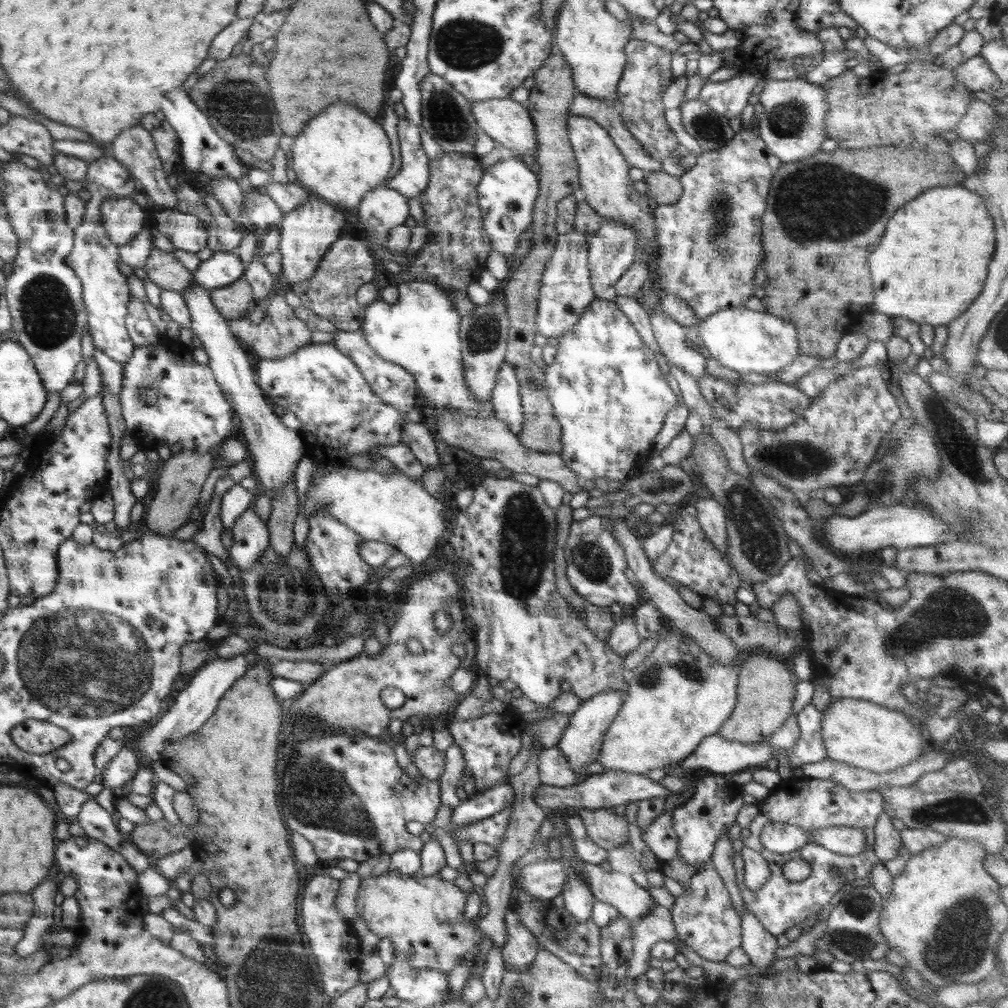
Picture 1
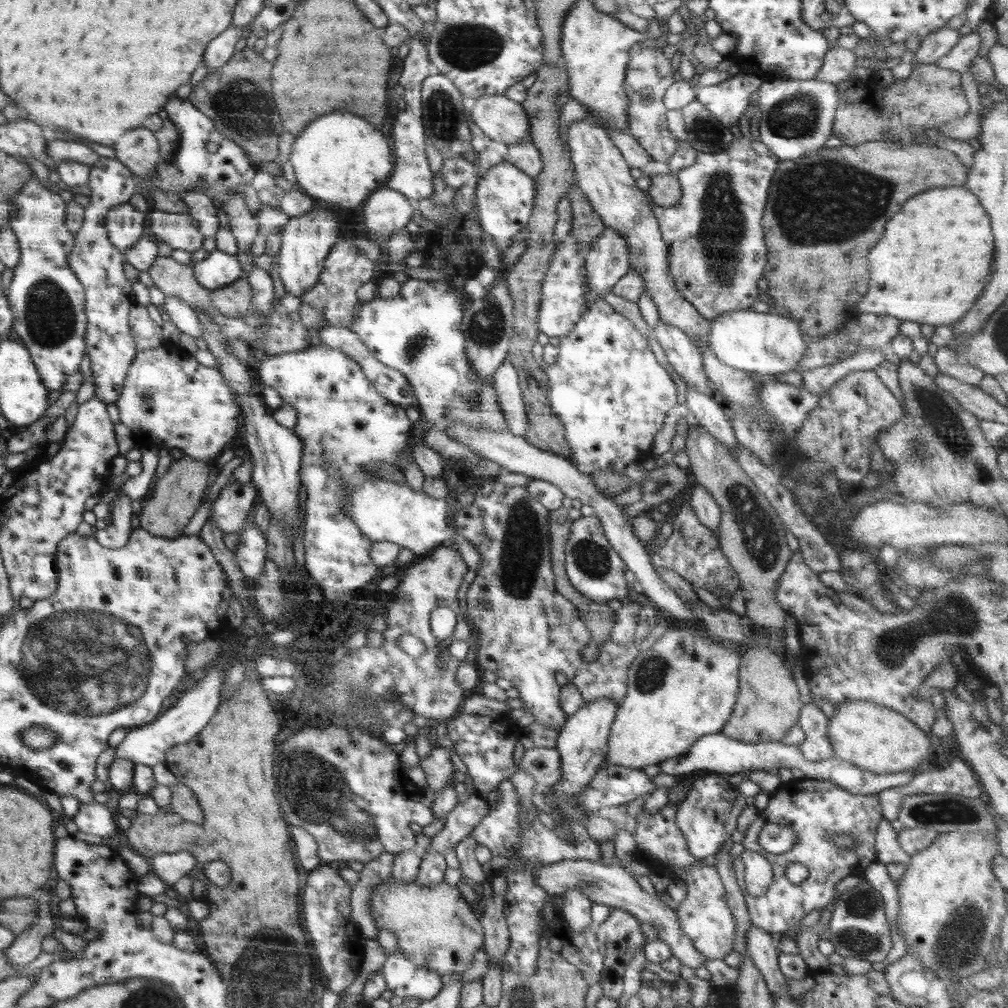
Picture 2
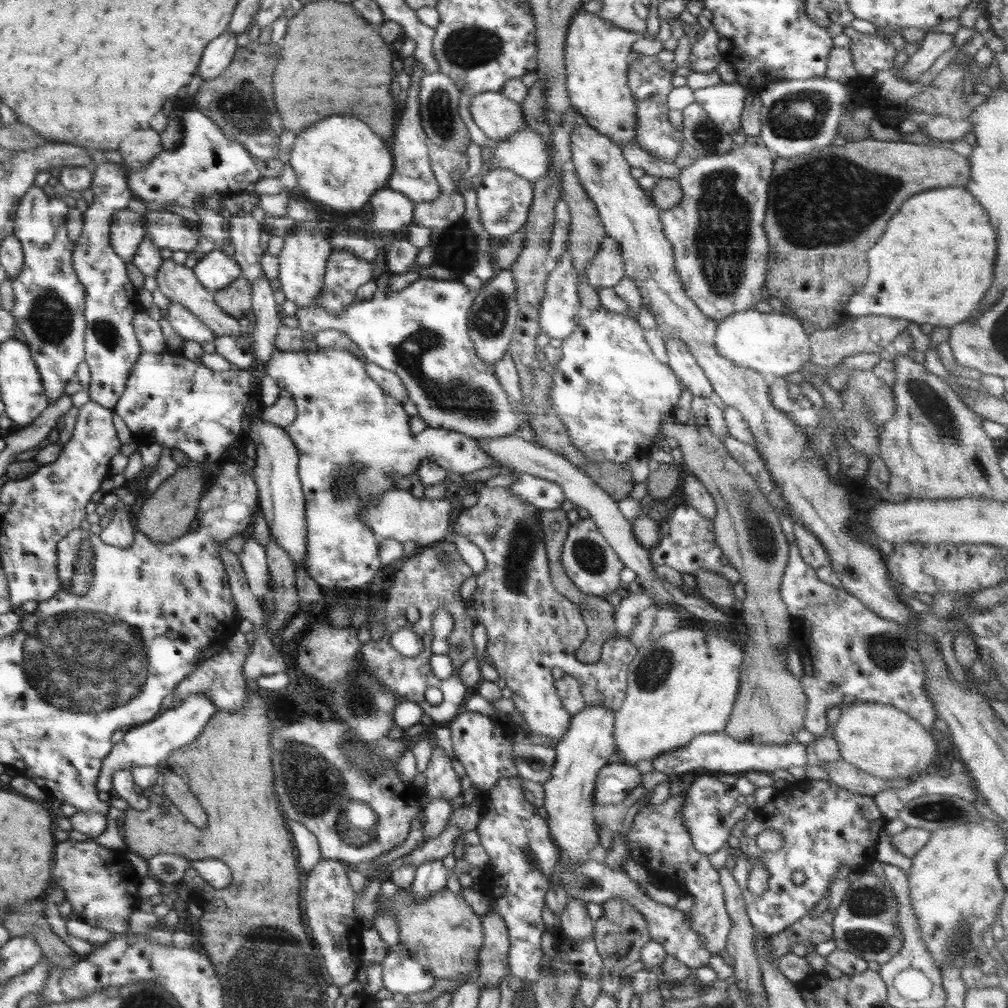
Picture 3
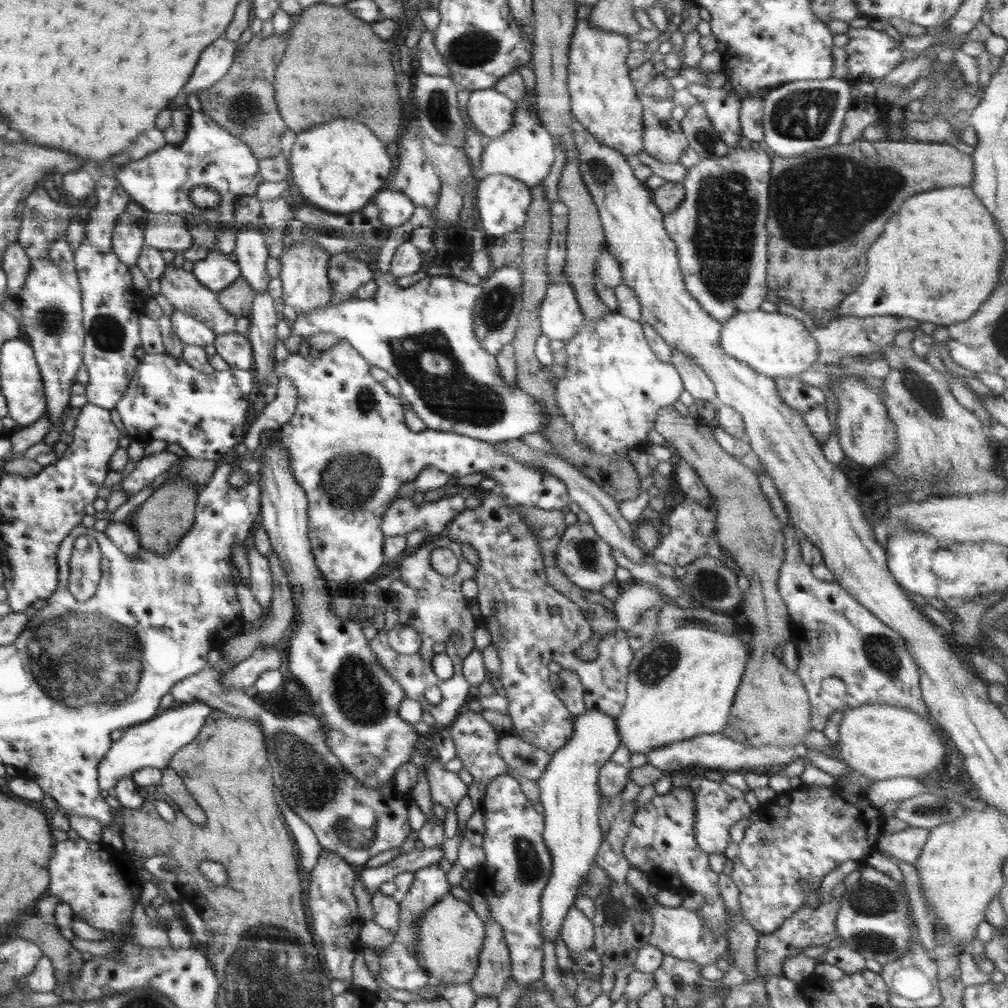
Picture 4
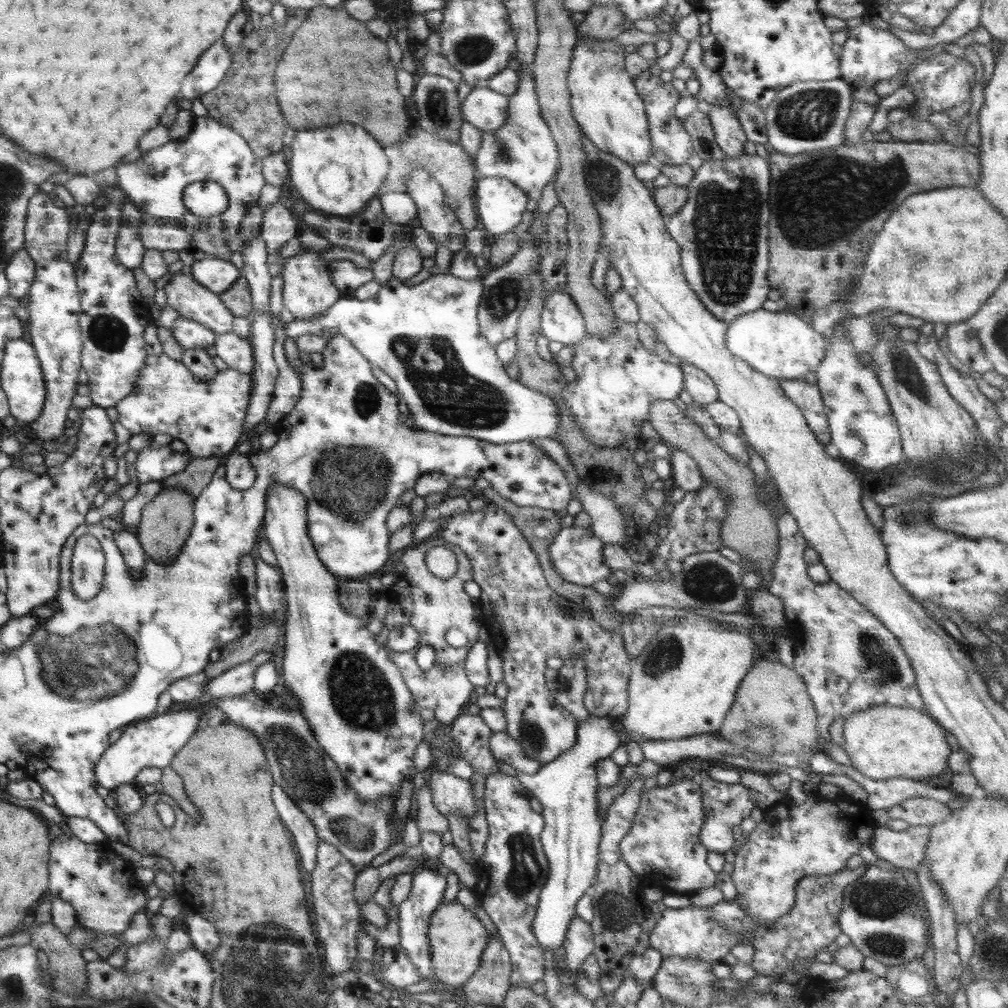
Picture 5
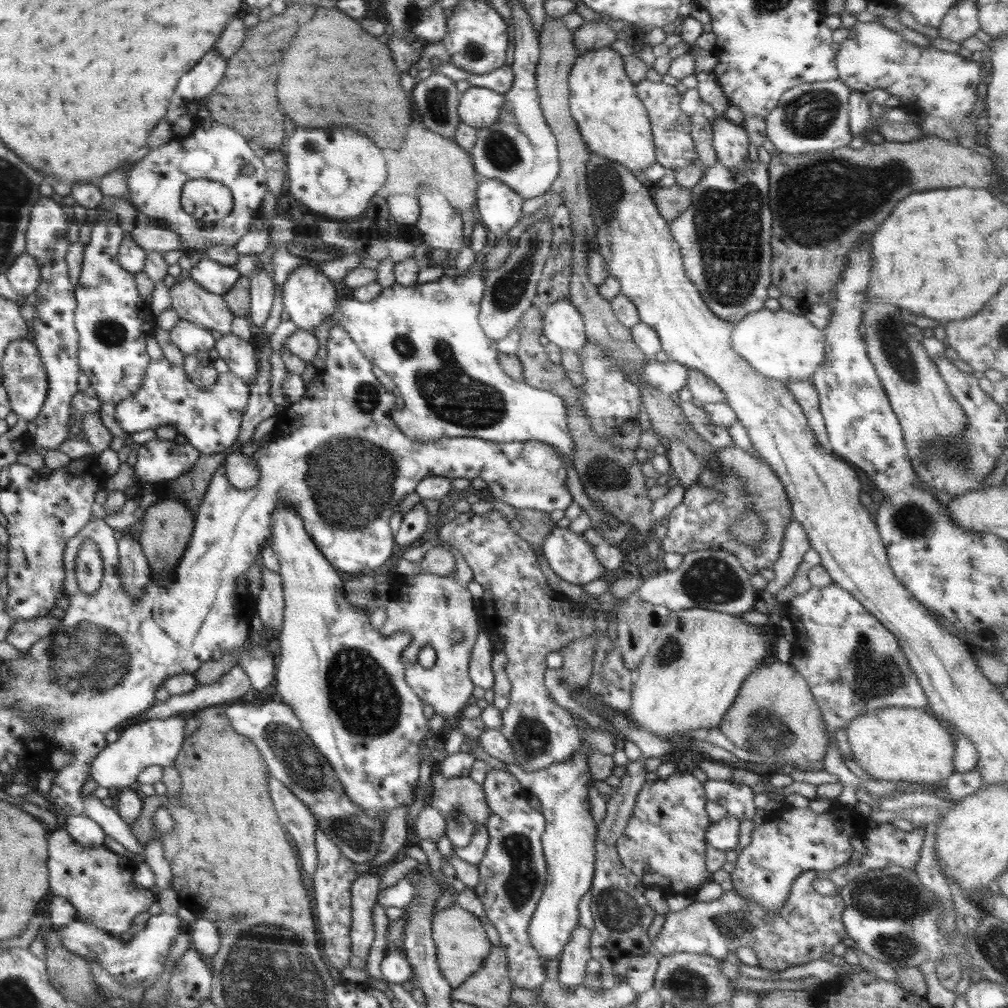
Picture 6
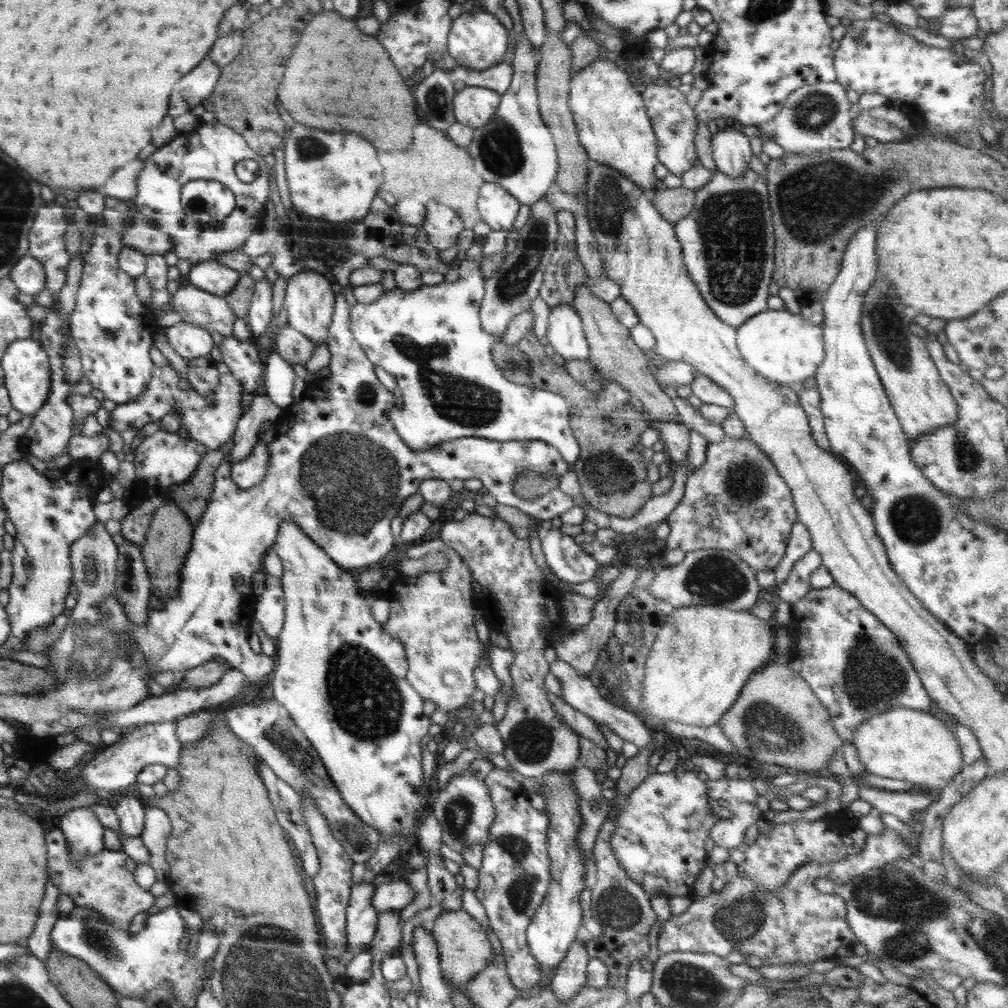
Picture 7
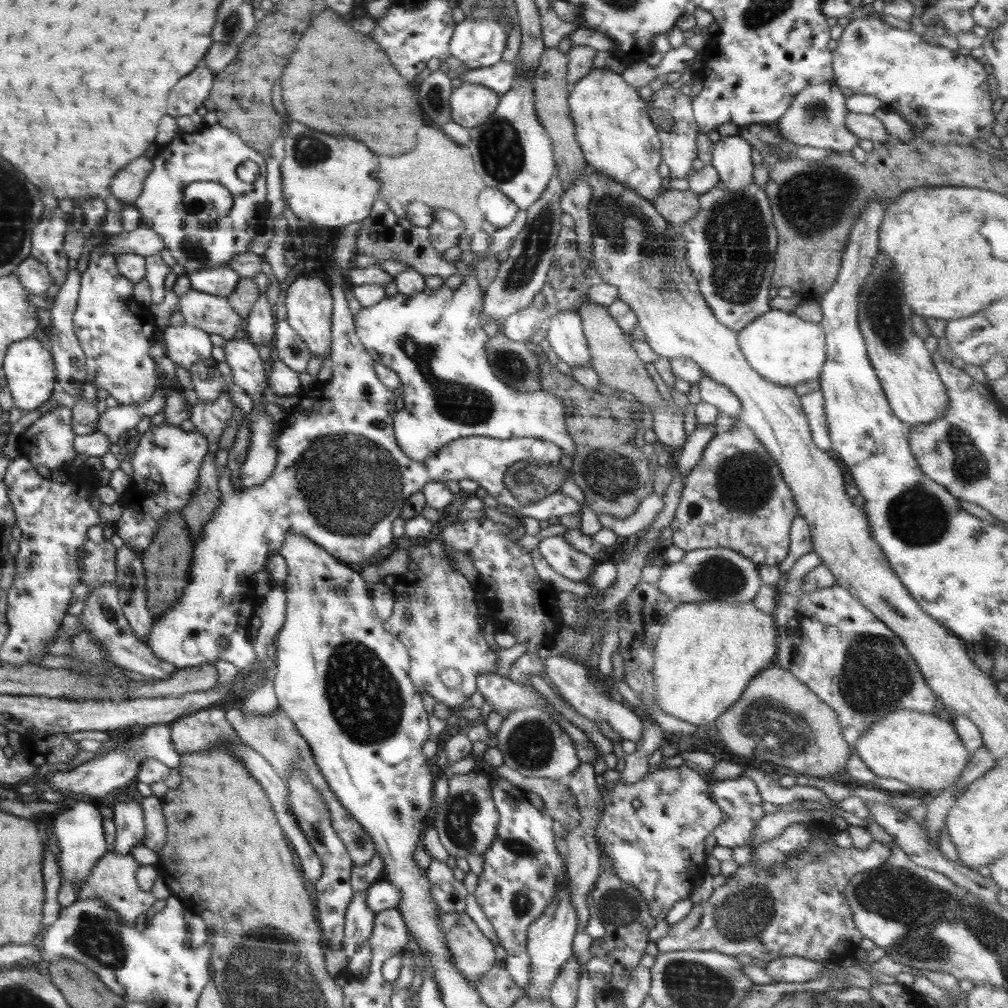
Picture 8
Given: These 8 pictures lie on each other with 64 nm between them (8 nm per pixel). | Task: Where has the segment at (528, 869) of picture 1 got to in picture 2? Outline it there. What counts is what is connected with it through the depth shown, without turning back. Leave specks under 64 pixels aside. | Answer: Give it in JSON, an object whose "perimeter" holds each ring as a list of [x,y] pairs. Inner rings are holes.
{"perimeter":[[[562,860],[552,864],[543,864],[535,868],[535,881],[539,887],[545,890],[548,897],[563,895],[569,890],[581,890],[586,898],[596,904],[608,904],[610,907],[622,908],[635,916],[641,923],[661,926],[657,938],[663,940],[672,951],[673,956],[678,958],[682,965],[696,970],[704,966],[708,960],[696,950],[688,936],[683,935],[679,925],[677,914],[674,909],[667,907],[657,897],[648,895],[642,890],[635,877],[624,871],[617,865],[601,865],[593,860]]]}

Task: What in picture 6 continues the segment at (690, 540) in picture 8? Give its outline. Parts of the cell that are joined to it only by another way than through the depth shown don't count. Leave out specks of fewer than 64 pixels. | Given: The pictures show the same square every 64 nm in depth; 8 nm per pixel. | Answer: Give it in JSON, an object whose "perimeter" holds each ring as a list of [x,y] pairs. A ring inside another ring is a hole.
{"perimeter":[[[736,443],[727,447],[717,447],[715,456],[725,471],[715,473],[703,468],[700,478],[684,491],[682,502],[663,521],[667,533],[661,539],[662,550],[665,553],[678,552],[683,556],[687,552],[706,549],[727,550],[739,559],[744,570],[751,575],[758,573],[762,568],[771,569],[780,556],[785,528],[793,518],[786,491],[763,459],[761,461],[752,457]],[[745,512],[757,512],[765,524],[765,537],[759,544],[759,549],[753,549],[750,545],[733,539],[731,526]]]}

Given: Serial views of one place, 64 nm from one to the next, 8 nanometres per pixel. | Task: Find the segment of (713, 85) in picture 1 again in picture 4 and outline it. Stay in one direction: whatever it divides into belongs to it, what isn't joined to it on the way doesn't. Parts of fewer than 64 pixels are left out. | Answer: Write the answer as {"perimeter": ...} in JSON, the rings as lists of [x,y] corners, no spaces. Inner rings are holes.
{"perimeter":[[[700,83],[689,84],[687,91],[702,101],[701,104],[724,145],[730,150],[738,147],[743,137],[738,116],[742,101],[740,92],[734,88],[735,94],[730,94],[722,87],[708,89]]]}

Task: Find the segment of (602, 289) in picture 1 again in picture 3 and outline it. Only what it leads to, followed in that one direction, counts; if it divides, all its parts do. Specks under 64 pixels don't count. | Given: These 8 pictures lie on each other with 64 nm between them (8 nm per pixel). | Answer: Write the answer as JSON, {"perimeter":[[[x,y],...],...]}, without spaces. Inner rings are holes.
{"perimeter":[[[608,235],[604,236],[598,253],[594,255],[590,267],[586,269],[588,284],[596,290],[613,289],[625,276],[624,260],[620,245]]]}

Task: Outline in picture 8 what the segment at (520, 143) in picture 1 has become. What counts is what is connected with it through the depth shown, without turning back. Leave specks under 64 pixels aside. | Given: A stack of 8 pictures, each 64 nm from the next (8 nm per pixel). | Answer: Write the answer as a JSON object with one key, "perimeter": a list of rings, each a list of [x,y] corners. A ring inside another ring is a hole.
{"perimeter":[[[462,81],[460,86],[453,88],[449,100],[451,120],[456,122],[456,124],[460,124],[460,126],[463,126],[467,130],[479,124],[484,124],[488,117],[493,116],[493,112],[496,110],[496,106],[498,106],[499,98],[500,94],[487,86]]]}

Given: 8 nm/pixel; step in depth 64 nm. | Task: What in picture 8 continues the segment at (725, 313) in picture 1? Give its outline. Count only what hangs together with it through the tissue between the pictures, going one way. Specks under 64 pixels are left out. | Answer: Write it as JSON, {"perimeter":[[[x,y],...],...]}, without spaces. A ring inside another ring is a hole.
{"perimeter":[[[771,308],[768,312],[761,314],[737,333],[737,340],[749,365],[766,380],[782,386],[795,387],[805,382],[815,384],[826,360],[825,334],[820,323],[802,320],[784,310]]]}

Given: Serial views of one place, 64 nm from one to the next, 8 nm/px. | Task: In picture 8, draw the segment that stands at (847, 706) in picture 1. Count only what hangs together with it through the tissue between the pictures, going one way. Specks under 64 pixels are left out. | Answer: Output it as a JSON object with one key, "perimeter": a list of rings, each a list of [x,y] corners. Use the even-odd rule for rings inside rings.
{"perimeter":[[[898,710],[882,720],[870,725],[857,740],[854,748],[857,755],[878,777],[895,778],[905,782],[910,788],[923,788],[933,794],[954,784],[966,769],[970,760],[968,750],[962,746],[962,739],[956,734],[952,724],[940,720],[933,713]]]}

